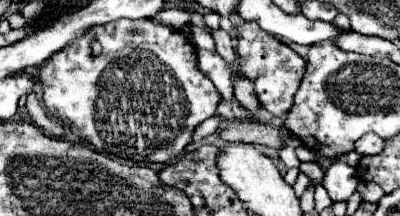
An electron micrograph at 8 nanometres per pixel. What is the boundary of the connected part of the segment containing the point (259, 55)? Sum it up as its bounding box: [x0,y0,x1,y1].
[236,22,306,116]

